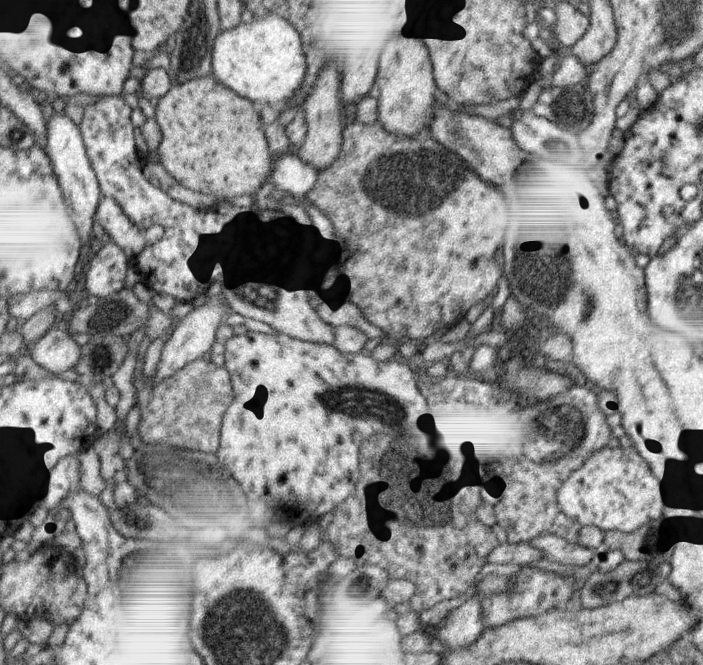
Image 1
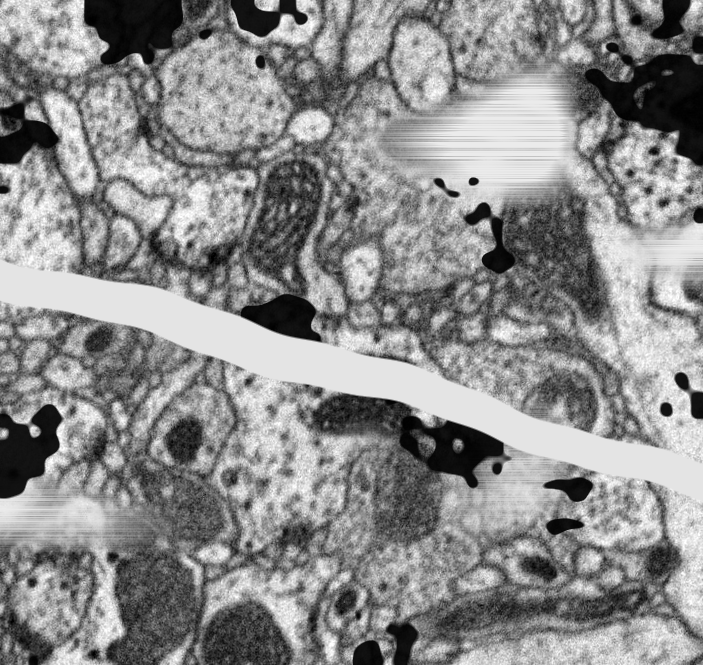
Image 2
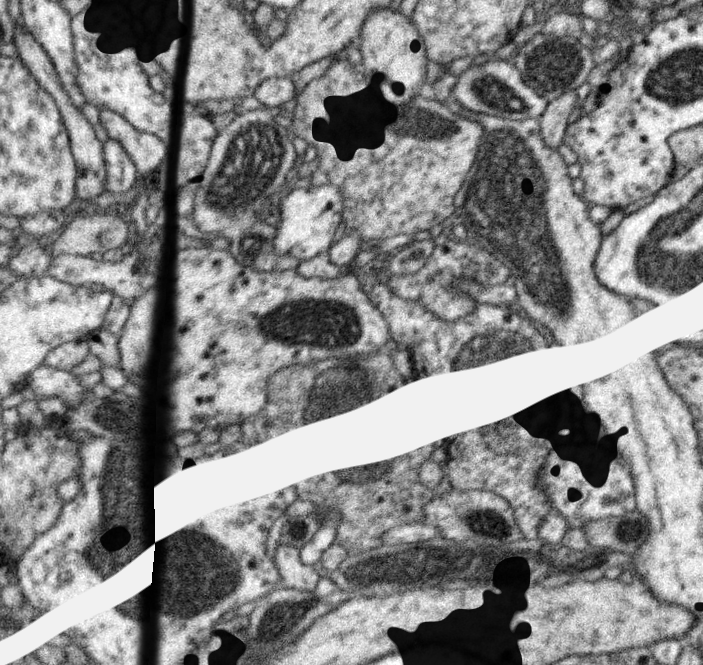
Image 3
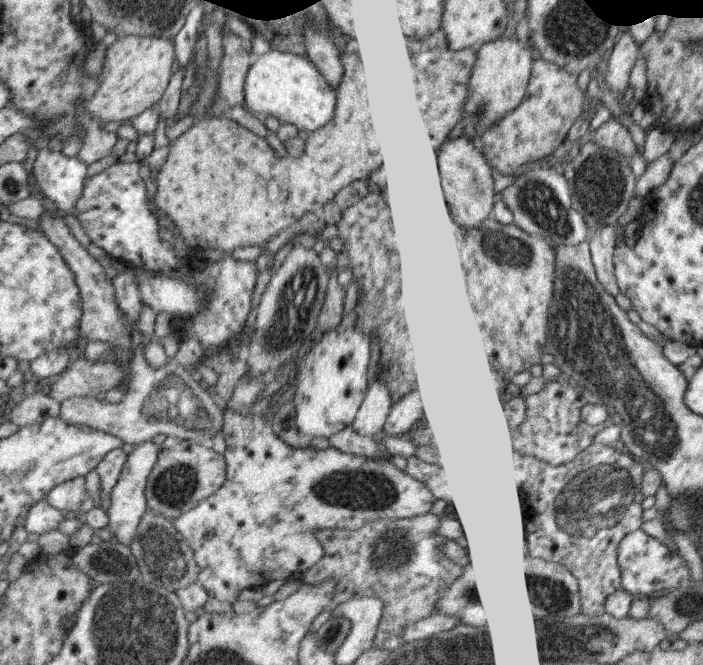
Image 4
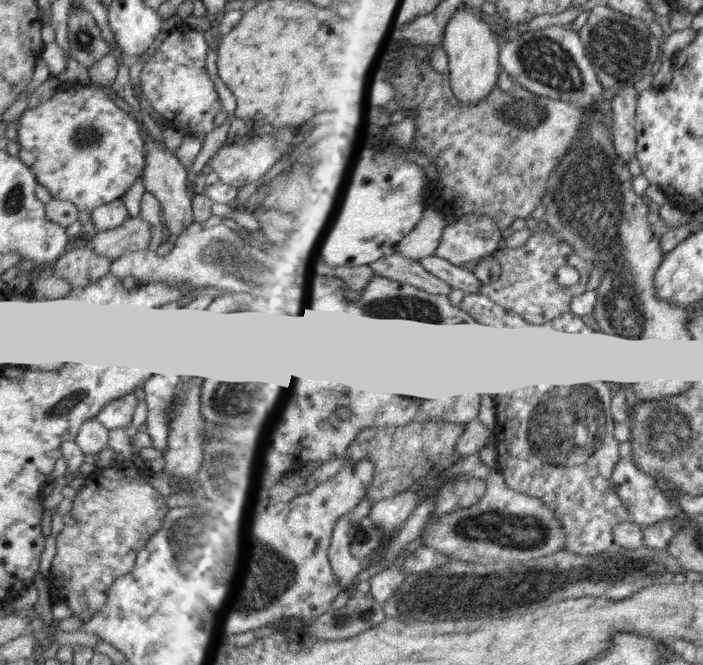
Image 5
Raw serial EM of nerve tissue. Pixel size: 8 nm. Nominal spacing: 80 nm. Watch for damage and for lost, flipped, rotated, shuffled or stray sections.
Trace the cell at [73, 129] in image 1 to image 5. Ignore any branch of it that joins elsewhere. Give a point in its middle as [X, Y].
[136, 27]

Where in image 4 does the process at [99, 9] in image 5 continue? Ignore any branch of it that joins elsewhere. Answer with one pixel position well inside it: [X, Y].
[13, 150]

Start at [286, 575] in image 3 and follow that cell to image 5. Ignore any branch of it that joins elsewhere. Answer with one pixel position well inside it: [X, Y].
[347, 567]

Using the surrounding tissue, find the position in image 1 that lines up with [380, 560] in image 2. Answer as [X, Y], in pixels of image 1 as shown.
[397, 539]

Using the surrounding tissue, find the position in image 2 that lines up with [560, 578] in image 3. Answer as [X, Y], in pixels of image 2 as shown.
[604, 614]

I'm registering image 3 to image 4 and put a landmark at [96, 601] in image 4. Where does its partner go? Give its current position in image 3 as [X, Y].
[110, 460]

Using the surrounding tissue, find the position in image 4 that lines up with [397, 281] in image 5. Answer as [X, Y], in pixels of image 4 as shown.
[354, 459]

